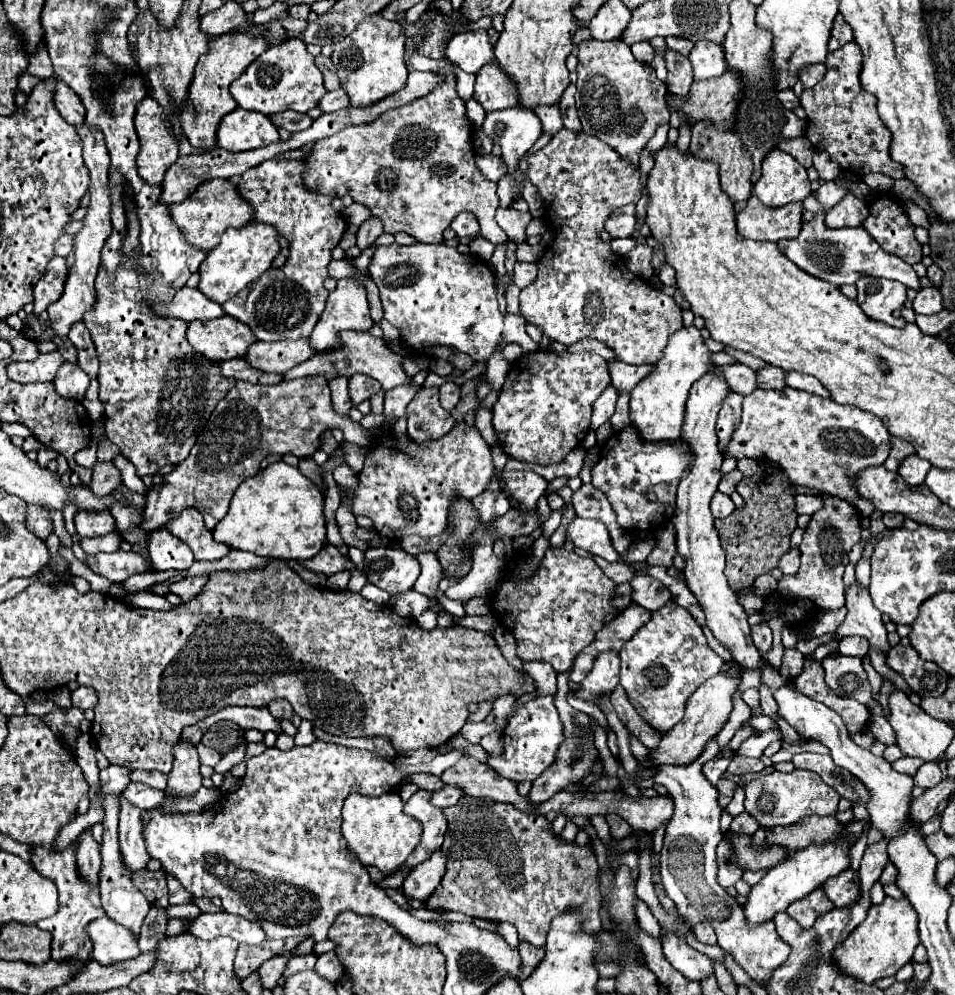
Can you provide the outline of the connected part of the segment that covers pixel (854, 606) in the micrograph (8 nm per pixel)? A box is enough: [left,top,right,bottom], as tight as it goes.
[836,581,890,649]

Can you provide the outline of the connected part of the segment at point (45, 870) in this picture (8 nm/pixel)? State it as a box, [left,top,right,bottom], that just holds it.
[32,843,106,961]

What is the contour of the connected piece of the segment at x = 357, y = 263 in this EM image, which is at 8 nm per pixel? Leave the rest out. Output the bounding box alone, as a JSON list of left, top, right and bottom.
[352,247,374,275]

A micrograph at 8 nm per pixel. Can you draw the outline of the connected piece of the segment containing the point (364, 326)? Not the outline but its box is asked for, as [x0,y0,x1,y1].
[310,277,374,351]

